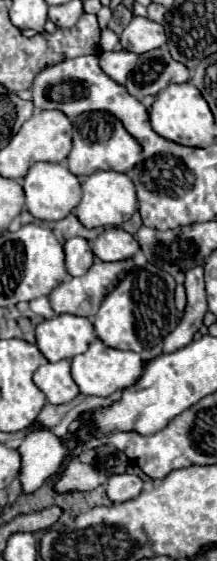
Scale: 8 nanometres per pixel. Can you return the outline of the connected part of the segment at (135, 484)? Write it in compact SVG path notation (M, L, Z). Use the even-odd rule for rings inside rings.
M111 475L111 479L107 481L107 497L113 503L123 503L129 499L135 499L143 489L143 481L137 475Z

